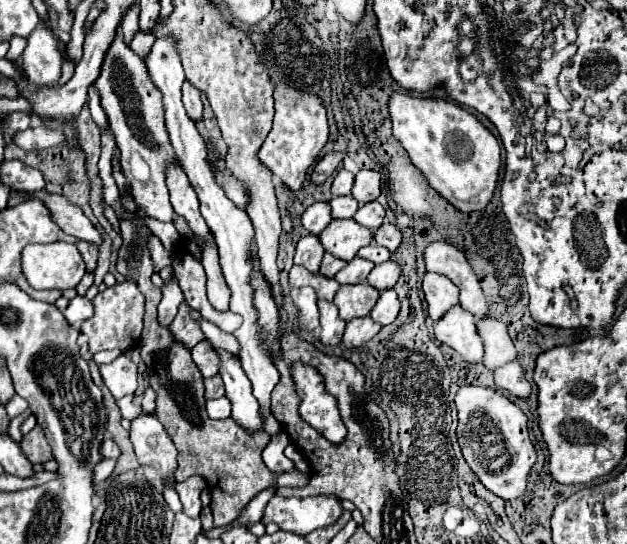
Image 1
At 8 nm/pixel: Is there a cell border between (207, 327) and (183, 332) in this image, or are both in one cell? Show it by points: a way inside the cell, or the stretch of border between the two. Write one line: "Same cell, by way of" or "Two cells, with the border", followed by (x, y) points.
Two cells, with the border (190, 308), (189, 313), (193, 320), (195, 320), (200, 325), (201, 330), (205, 335), (205, 339)

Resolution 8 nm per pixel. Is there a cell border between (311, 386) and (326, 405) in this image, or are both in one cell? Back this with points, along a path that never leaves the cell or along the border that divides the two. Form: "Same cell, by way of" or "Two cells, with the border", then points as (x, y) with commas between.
Same cell, by way of (316, 396)

